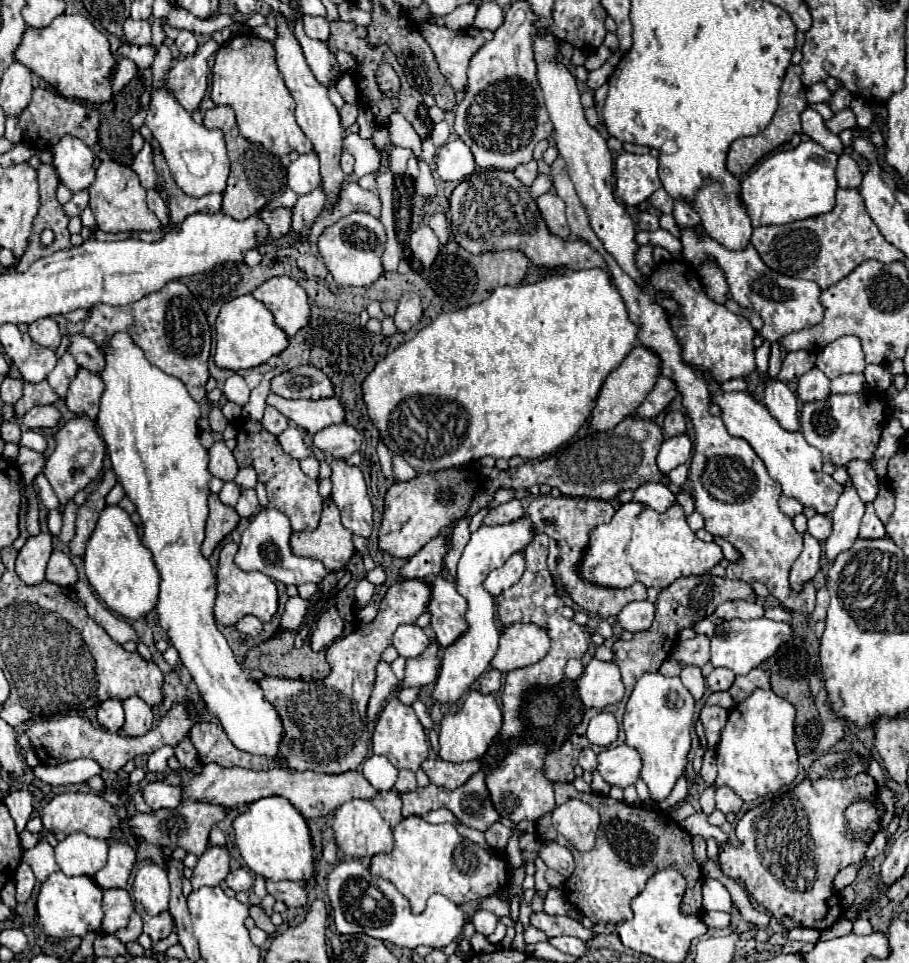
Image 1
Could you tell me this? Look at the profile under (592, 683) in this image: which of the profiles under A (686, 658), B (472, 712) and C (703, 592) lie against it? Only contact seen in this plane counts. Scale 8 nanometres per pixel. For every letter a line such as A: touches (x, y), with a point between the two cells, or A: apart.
A: apart
B: apart
C: touches (622, 683)

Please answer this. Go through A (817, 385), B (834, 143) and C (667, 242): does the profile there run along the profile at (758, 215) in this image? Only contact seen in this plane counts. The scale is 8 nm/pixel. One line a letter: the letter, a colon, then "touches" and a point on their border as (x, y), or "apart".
A: apart
B: touches (824, 146)
C: apart

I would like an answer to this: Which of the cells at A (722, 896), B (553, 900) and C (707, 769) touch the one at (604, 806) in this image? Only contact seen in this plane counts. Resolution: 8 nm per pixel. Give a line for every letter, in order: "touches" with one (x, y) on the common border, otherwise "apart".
A: touches (701, 894)
B: touches (566, 898)
C: apart

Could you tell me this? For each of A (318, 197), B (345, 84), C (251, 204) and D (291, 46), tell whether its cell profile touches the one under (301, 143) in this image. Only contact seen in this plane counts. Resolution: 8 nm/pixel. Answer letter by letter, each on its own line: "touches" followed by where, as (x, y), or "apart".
A: apart
B: apart
C: touches (245, 137)
D: touches (292, 98)

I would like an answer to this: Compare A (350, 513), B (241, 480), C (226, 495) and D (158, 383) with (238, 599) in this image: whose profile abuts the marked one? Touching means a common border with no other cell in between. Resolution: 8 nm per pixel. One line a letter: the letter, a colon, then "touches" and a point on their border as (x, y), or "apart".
A: apart
B: apart
C: apart
D: touches (215, 599)

